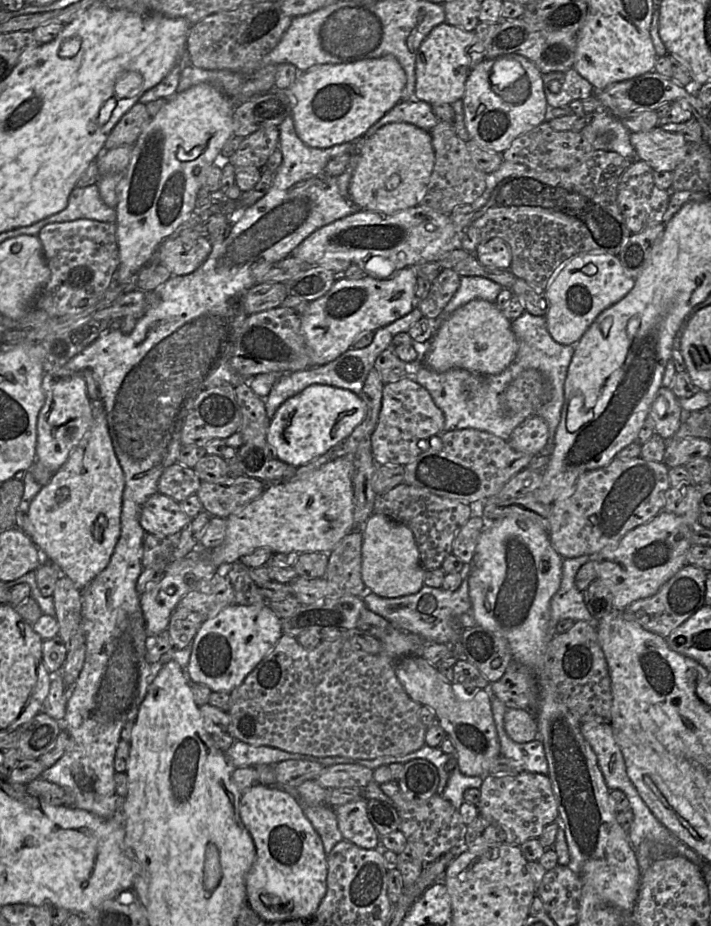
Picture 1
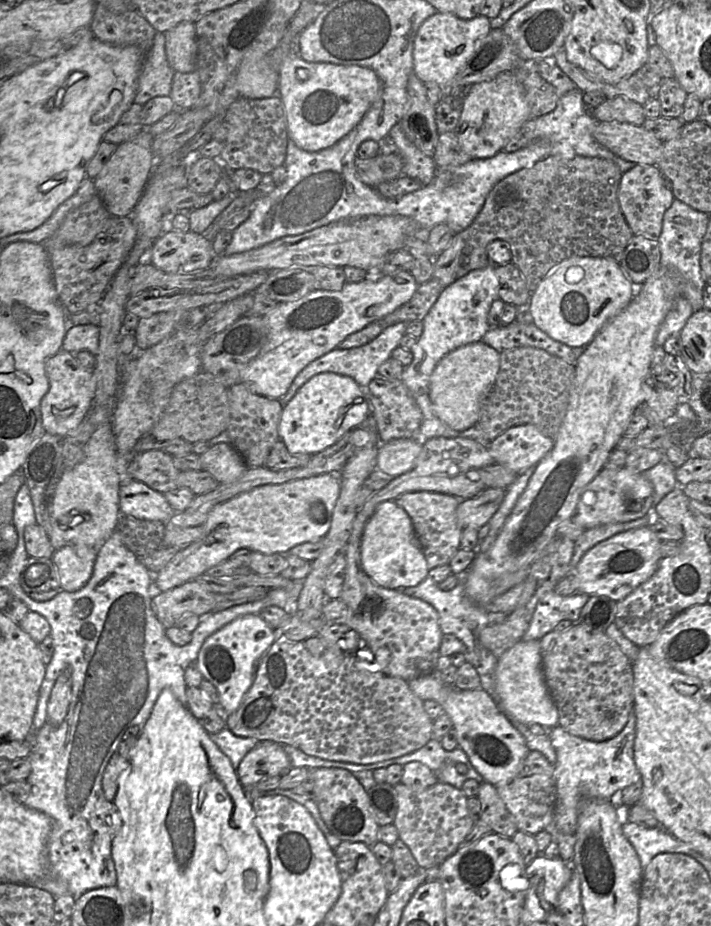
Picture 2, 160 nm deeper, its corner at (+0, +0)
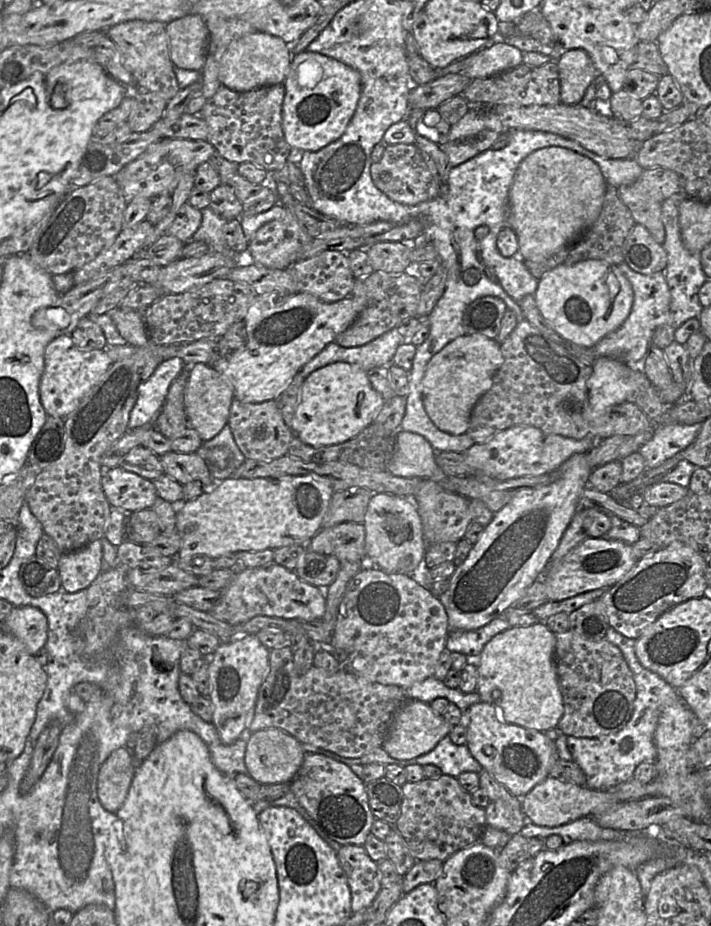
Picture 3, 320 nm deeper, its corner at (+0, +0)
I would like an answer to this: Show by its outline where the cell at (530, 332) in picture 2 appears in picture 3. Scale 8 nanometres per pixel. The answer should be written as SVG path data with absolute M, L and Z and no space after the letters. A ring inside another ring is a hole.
M625 261L617 265L632 285L634 300L631 311L624 323L615 331L607 334L591 349L596 357L606 356L619 359L634 371L643 371L643 362L655 329L662 325L671 325L671 294L663 271L640 274L633 271Z

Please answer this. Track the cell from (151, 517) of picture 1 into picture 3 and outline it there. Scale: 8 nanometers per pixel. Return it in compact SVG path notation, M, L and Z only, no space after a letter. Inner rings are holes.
M119 466L104 470L101 484L111 507L126 513L150 509L158 499L151 480Z

